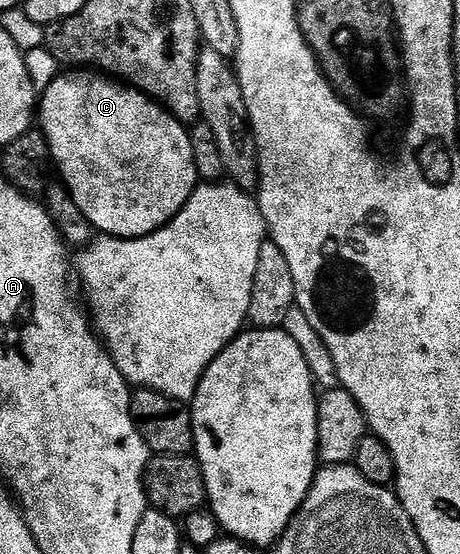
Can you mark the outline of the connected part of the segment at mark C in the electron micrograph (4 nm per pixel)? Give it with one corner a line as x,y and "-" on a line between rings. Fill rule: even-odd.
85,69
80,73
69,73
73,75
58,74
57,78
51,81
51,85
40,96
39,99
39,127
45,133
45,140
49,142
49,153
55,167
61,170
60,182
72,195
79,209
86,215
94,232
101,235
112,235
114,239
138,239
144,235
150,235
166,227
179,212
187,205
187,201
192,197
194,191
199,186
199,176
195,157
193,156
193,140
186,124
180,123
169,111
165,110
156,99
149,98
143,91
126,85
116,78
104,73
94,73

